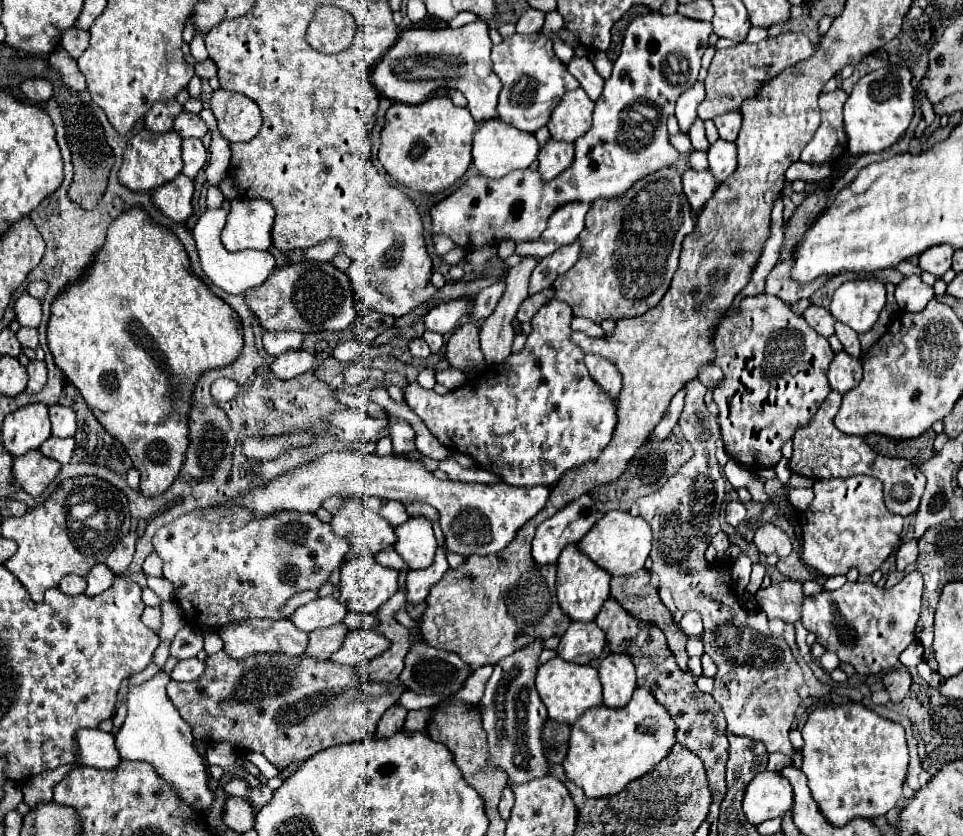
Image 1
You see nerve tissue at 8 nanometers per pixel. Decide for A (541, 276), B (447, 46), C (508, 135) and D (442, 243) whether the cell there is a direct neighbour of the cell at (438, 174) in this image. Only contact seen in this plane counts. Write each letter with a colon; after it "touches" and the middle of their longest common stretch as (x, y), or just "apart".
A: apart
B: touches (412, 103)
C: touches (471, 143)
D: apart

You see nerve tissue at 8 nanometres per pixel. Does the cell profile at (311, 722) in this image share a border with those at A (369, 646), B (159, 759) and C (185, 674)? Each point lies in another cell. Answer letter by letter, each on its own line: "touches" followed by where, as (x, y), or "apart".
A: touches (342, 663)
B: touches (178, 711)
C: touches (194, 679)

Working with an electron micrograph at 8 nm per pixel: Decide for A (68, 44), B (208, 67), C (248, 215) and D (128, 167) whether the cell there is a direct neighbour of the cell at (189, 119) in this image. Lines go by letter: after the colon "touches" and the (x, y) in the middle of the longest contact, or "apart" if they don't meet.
A: apart
B: apart
C: apart
D: touches (177, 133)

